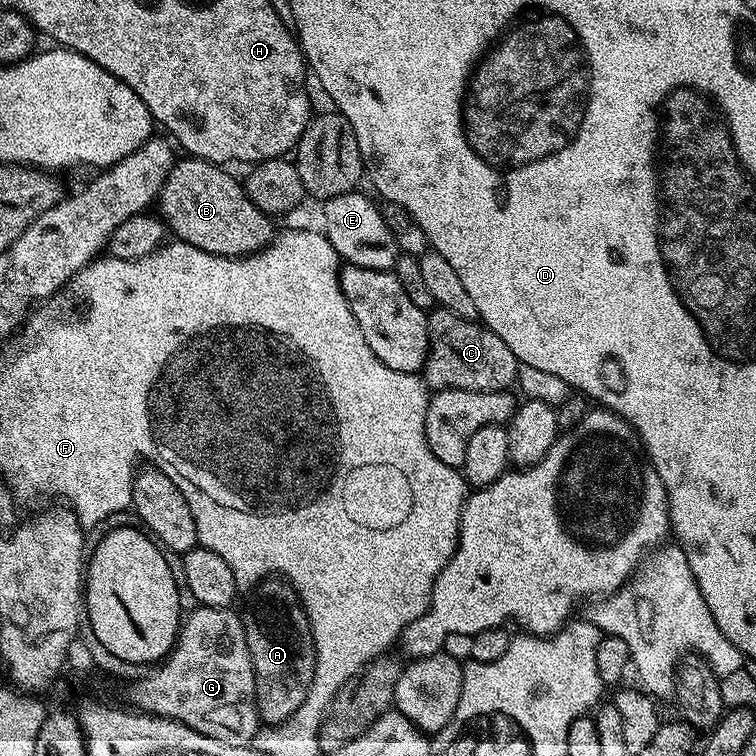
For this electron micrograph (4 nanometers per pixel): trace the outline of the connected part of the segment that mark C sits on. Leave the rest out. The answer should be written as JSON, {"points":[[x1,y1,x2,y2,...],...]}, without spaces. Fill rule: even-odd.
{"points":[[438,306,428,315,428,334,429,347,422,378,429,389,503,392,517,383,520,365,517,356,498,334,494,334,483,324,462,319,452,311]]}

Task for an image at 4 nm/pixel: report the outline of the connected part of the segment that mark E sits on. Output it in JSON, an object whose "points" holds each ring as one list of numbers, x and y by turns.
{"points":[[357,190,338,194,338,198,325,200,324,204,327,217,324,235,340,255,341,261,383,272,395,269,398,257,396,239,390,226,386,226,386,218,379,203,376,205,364,190]]}

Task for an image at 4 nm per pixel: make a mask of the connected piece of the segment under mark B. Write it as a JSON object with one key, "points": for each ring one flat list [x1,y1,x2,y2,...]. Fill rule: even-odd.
{"points":[[180,158,168,172,166,182,158,197,158,215,164,221,167,231,172,232,181,244,189,244,198,250,206,250,215,256,246,256,261,252,274,239,273,222,270,216,260,210,247,197,244,185,237,181,219,164,211,164,199,158]]}

